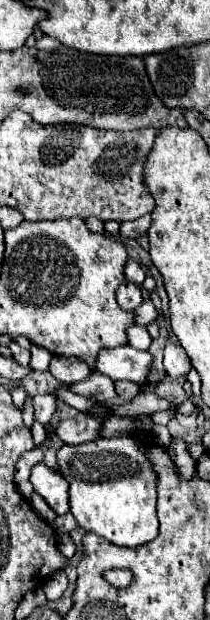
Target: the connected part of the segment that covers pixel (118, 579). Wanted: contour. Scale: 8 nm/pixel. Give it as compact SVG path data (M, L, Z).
M109 569L103 573L103 577L117 589L125 589L133 581L133 573L129 569Z

